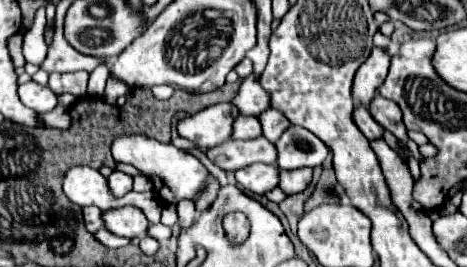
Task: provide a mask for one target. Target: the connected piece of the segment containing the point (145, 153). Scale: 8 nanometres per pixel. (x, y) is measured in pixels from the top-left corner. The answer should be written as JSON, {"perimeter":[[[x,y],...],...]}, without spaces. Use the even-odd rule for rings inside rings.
{"perimeter":[[[124,135],[114,140],[111,146],[113,158],[118,163],[130,163],[136,169],[140,169],[154,185],[154,191],[160,195],[166,203],[178,203],[180,199],[196,199],[196,211],[204,211],[208,203],[216,197],[216,191],[220,189],[218,181],[208,173],[208,169],[188,151],[182,151],[170,143],[160,143],[146,135]],[[206,185],[206,191],[200,193],[200,189]]]}

